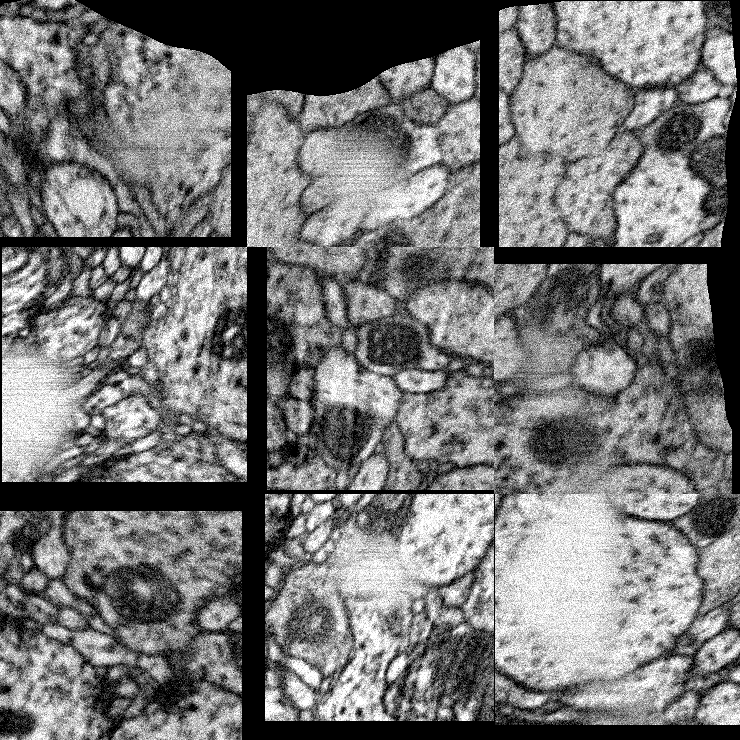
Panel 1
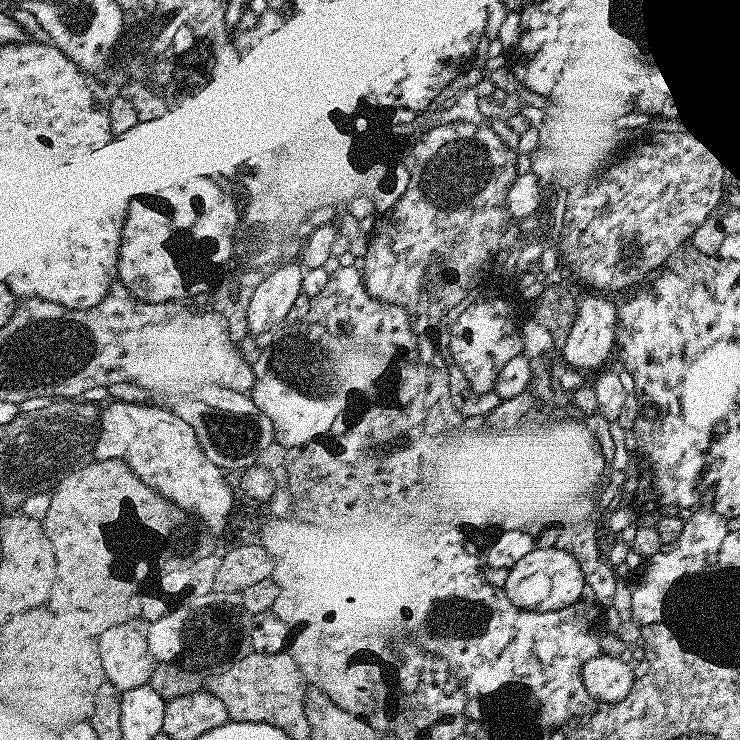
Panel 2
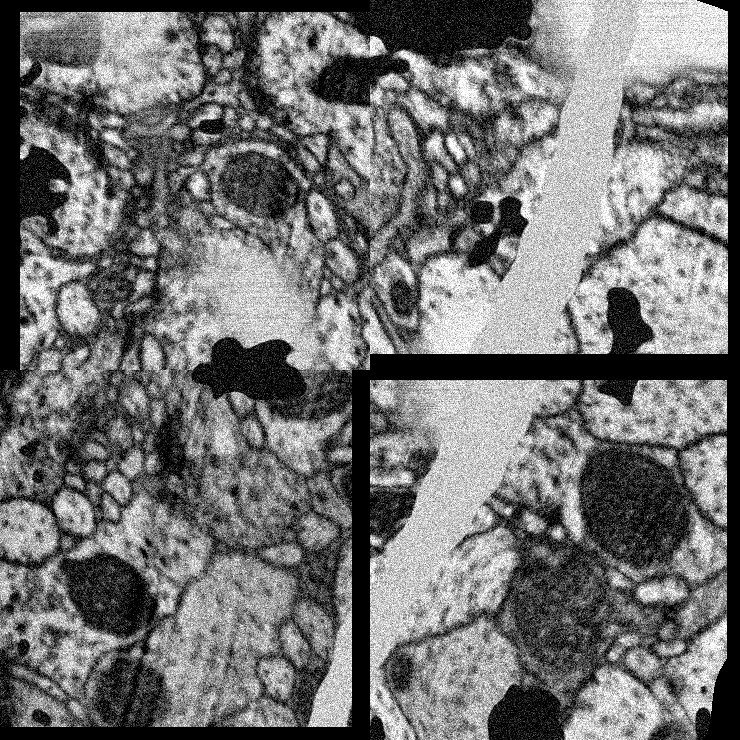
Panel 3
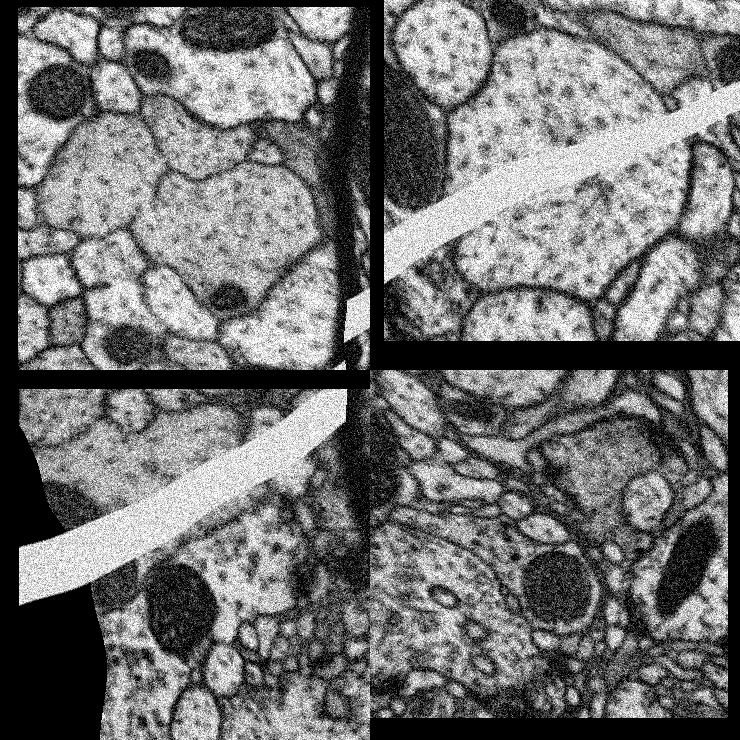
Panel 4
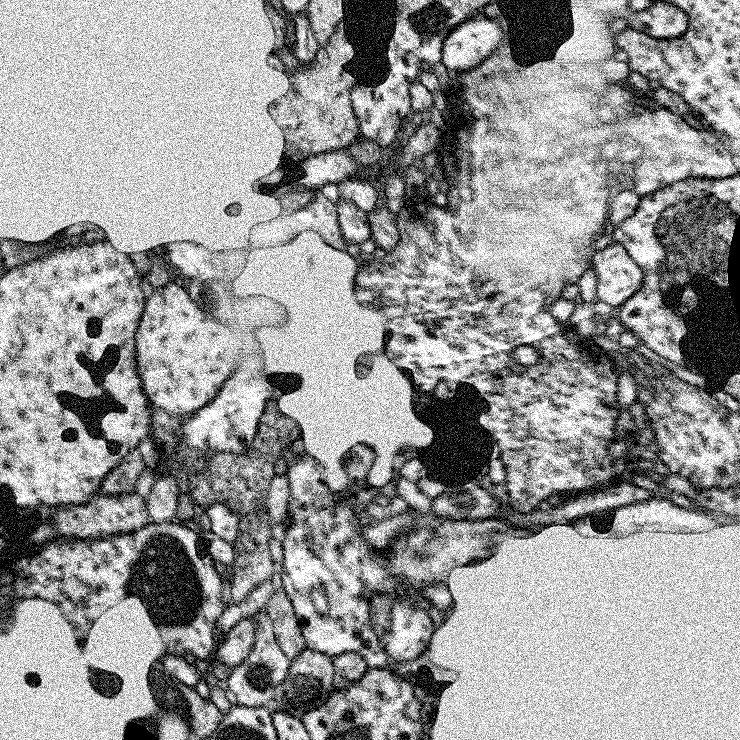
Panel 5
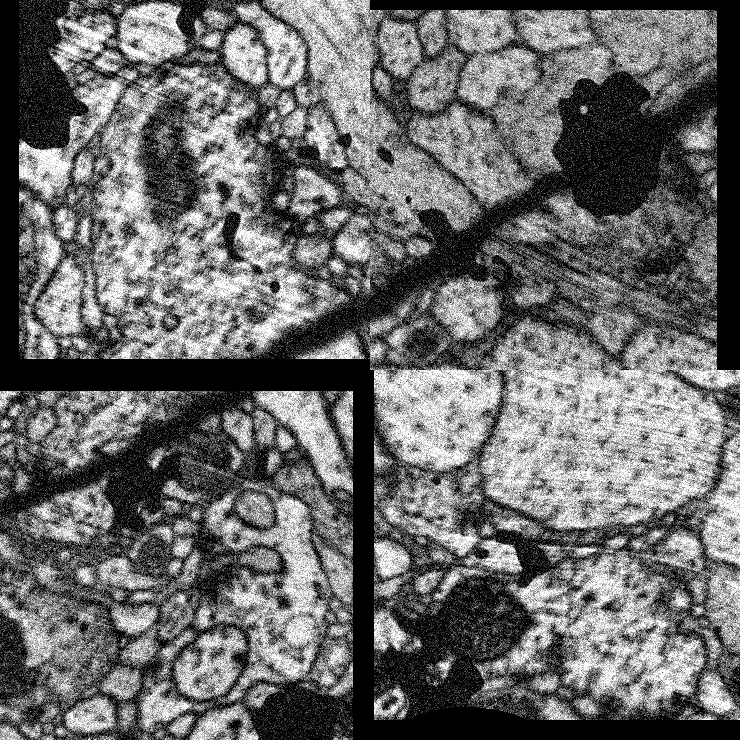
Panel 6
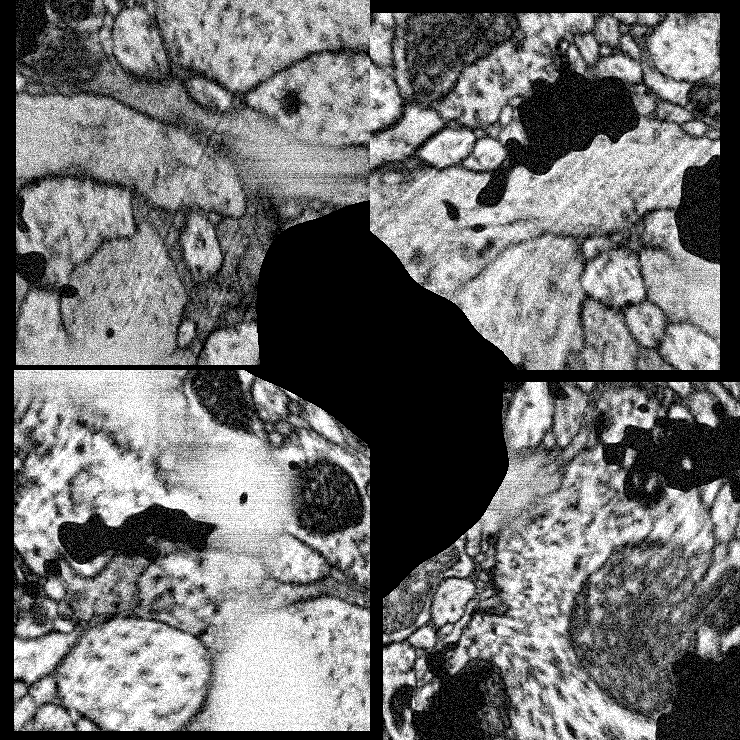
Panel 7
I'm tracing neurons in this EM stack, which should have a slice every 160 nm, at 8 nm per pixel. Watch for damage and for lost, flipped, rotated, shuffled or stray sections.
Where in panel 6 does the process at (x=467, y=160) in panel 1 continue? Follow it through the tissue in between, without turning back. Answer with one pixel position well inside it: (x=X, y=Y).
(x=546, y=21)

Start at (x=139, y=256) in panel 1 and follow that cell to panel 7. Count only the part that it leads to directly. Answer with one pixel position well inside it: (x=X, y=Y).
(x=444, y=150)

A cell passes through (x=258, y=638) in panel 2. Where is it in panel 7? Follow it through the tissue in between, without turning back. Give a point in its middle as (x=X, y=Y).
(x=613, y=278)

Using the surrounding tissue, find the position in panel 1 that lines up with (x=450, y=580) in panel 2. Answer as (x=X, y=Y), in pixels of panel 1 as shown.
(x=158, y=203)

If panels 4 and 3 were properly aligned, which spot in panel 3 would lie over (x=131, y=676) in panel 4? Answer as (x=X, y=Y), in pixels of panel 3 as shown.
(x=29, y=621)

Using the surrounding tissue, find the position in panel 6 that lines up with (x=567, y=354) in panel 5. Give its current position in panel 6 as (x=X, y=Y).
(x=92, y=423)

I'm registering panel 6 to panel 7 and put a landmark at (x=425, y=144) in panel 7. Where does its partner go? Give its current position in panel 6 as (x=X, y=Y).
(x=226, y=29)

